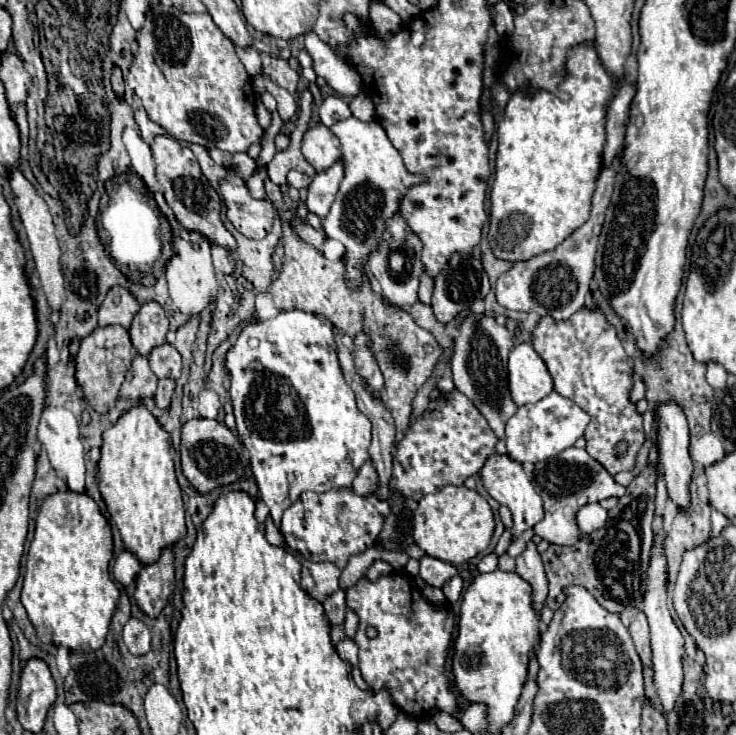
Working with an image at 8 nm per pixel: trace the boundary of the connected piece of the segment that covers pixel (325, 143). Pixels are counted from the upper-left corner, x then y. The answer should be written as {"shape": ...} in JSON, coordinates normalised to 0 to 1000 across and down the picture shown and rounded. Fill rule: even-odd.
{"shape":[[[435,166],[418,174],[418,180],[413,182],[410,210],[429,229],[429,234],[443,231],[446,226],[451,226],[451,220],[457,220],[457,215],[465,212],[459,188],[448,180],[446,171]]]}

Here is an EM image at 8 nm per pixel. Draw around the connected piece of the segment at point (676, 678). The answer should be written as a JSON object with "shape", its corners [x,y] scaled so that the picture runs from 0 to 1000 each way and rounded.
{"shape":[[[891,732],[889,737],[889,756],[883,762],[880,773],[880,800],[875,808],[875,835],[883,849],[883,873],[886,873],[886,901],[889,901],[889,933],[894,944],[894,963],[902,974],[908,974],[916,966],[918,952],[924,950],[927,925],[929,925],[929,909],[927,909],[927,893],[929,893],[929,871],[924,857],[918,854],[916,844],[908,835],[905,827],[905,759],[899,751],[899,735]]]}

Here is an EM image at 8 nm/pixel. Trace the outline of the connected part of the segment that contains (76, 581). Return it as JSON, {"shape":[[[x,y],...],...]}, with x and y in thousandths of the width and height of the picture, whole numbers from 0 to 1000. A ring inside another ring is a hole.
{"shape":[[[76,669],[65,675],[49,705],[49,727],[38,748],[33,800],[27,819],[38,833],[38,841],[60,876],[87,879],[95,887],[133,884],[147,863],[152,835],[160,822],[160,800],[149,784],[152,762],[152,721],[147,707],[136,699],[130,683],[120,672]]]}

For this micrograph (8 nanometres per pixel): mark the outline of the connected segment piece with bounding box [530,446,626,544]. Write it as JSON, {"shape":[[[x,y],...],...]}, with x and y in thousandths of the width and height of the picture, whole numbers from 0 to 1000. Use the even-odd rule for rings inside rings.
{"shape":[[[769,610],[747,626],[731,629],[723,642],[723,661],[739,680],[739,707],[726,716],[726,724],[745,737],[785,737],[788,721],[780,710],[785,691],[802,683],[818,683],[821,678],[834,675],[834,669],[851,669],[848,661],[837,659],[834,650],[823,642],[823,637],[810,629],[793,610]]]}

